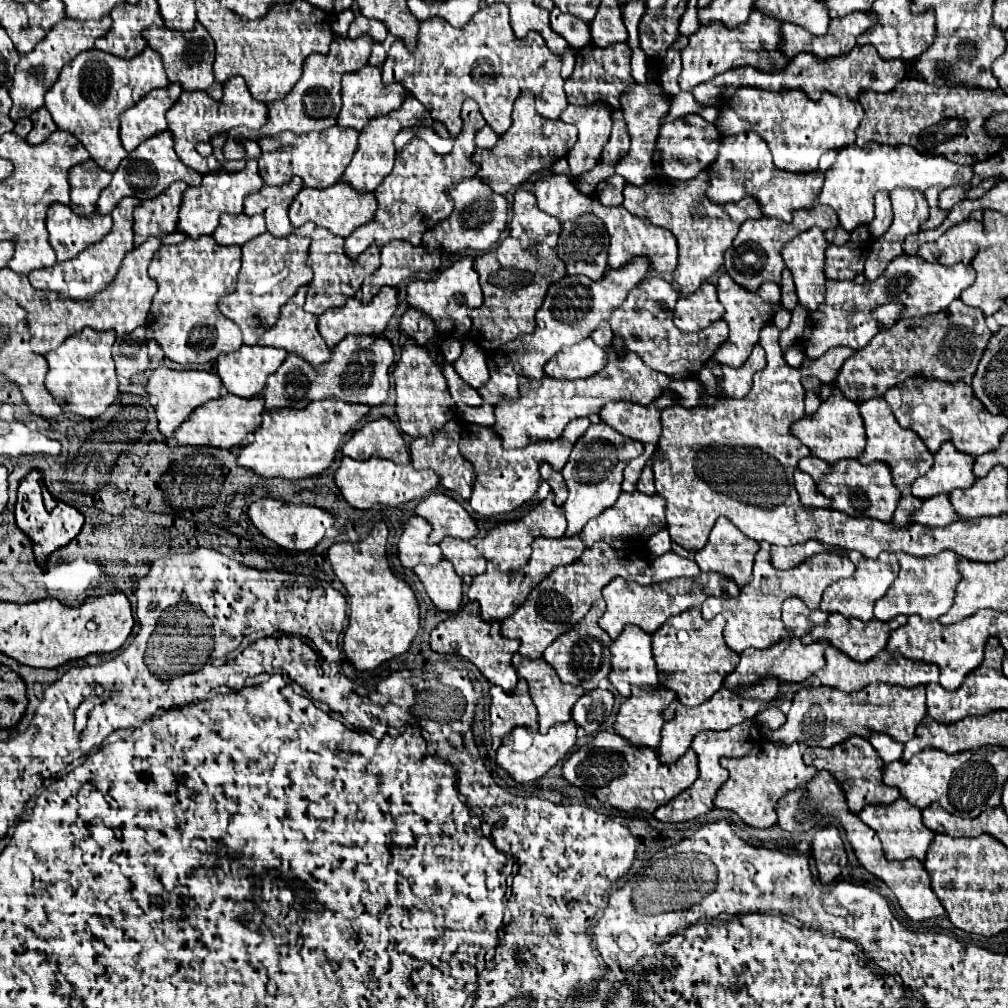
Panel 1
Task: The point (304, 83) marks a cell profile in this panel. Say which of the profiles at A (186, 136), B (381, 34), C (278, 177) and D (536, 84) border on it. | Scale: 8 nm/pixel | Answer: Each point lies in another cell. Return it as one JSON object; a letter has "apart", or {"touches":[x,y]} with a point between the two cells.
{"A":{"touches":[252,128]},"B":{"touches":[369,38]},"C":{"touches":[295,133]},"D":{"touches":[369,53]}}

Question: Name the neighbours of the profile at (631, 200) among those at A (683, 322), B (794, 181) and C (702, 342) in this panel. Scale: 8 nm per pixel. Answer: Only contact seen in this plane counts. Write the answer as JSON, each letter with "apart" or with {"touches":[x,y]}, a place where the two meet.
{"A":{"touches":[692,293]},"B":{"touches":[731,201]},"C":{"touches":[674,286]}}

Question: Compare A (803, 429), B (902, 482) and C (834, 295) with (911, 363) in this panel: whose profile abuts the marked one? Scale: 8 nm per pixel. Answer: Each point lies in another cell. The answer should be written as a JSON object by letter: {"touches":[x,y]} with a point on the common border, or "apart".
{"A":{"touches":[841,396]},"B":{"touches":[870,398]},"C":{"touches":[922,316]}}

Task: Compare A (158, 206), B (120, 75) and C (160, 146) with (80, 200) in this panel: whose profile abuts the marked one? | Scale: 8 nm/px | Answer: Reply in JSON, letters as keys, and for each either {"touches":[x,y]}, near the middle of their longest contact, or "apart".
{"A":"apart","B":{"touches":[99,165]},"C":{"touches":[101,191]}}

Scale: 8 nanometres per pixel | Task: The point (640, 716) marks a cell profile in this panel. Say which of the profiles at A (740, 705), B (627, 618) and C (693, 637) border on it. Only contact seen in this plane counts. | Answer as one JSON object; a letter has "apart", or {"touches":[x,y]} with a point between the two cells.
{"A":{"touches":[660,736]},"B":"apart","C":{"touches":[670,689]}}

